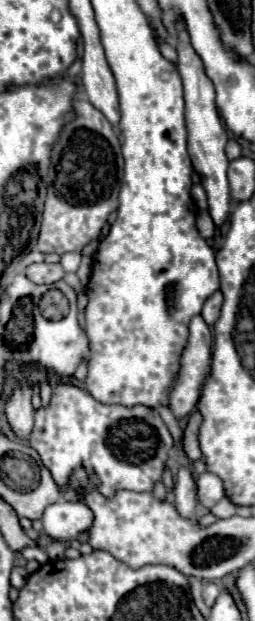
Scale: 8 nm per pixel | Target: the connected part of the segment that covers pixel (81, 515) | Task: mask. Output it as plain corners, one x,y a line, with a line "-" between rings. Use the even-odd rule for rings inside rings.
56,501
54,505
48,505
48,509
42,515
44,531
56,541
72,541
78,537
78,533
84,533
92,525
92,511
82,503
70,503
70,501

